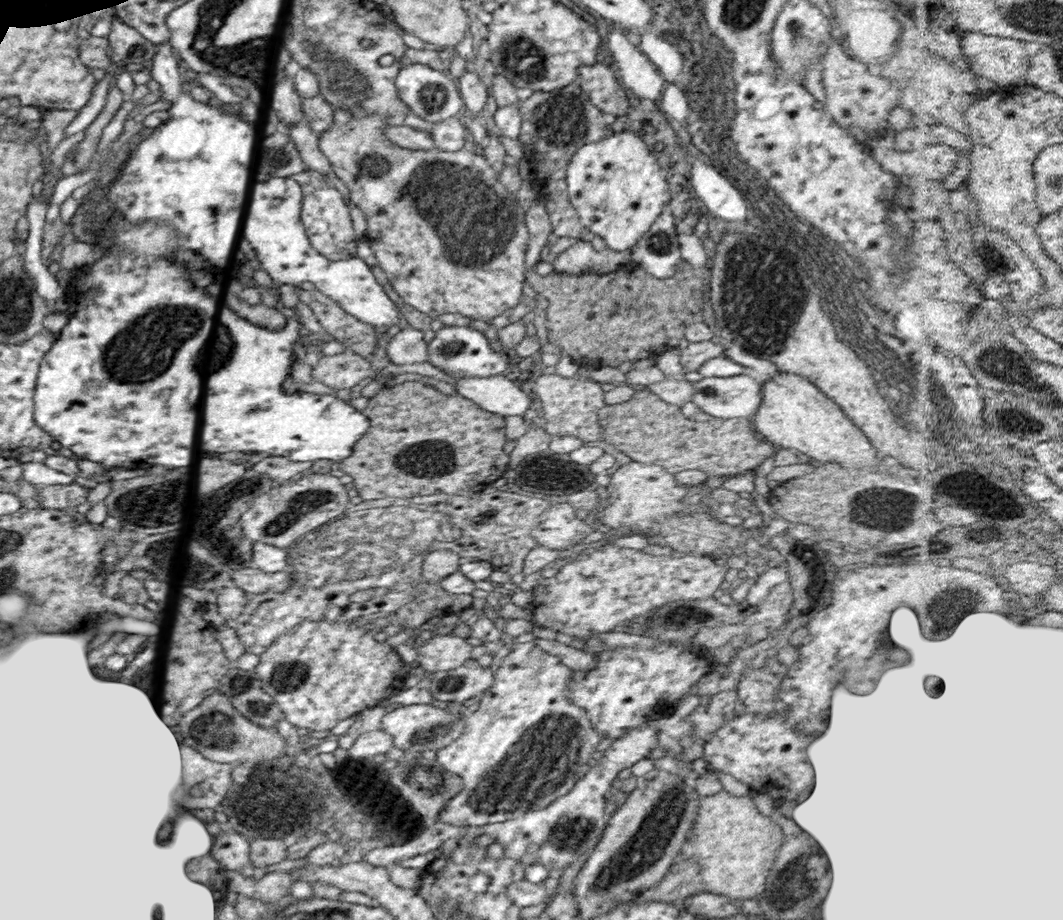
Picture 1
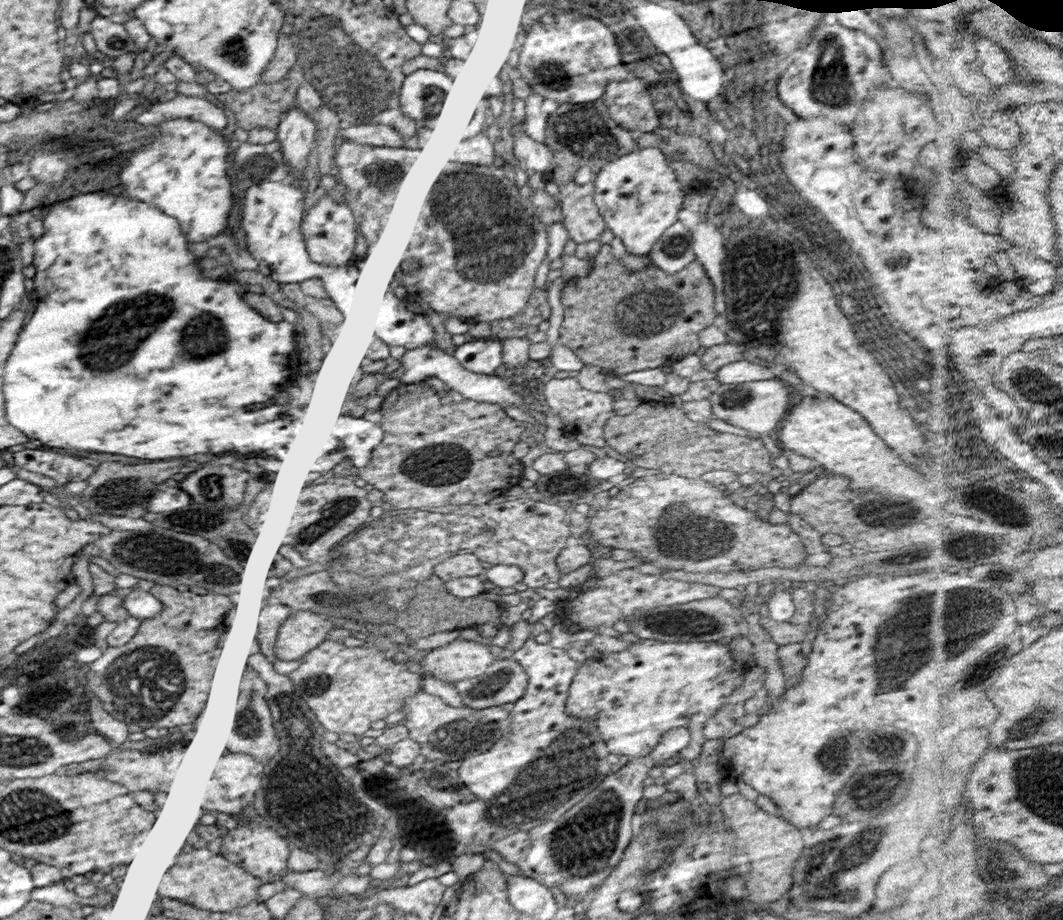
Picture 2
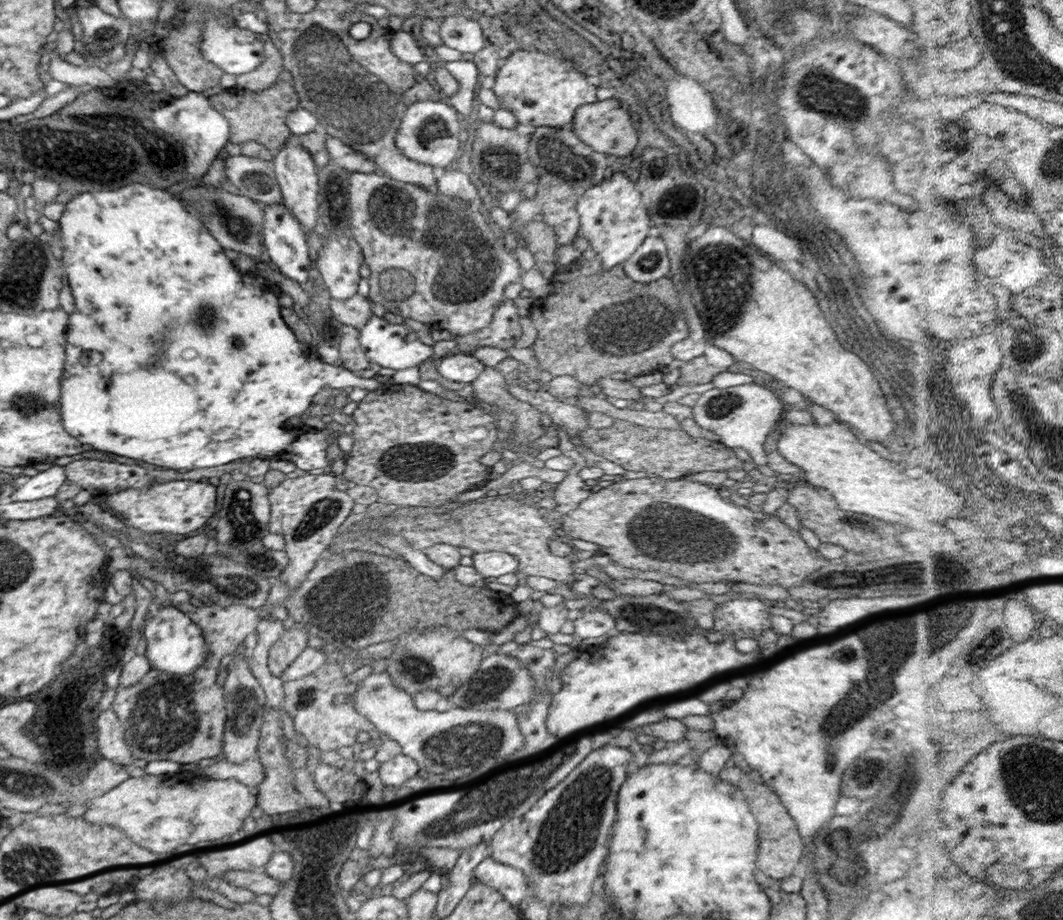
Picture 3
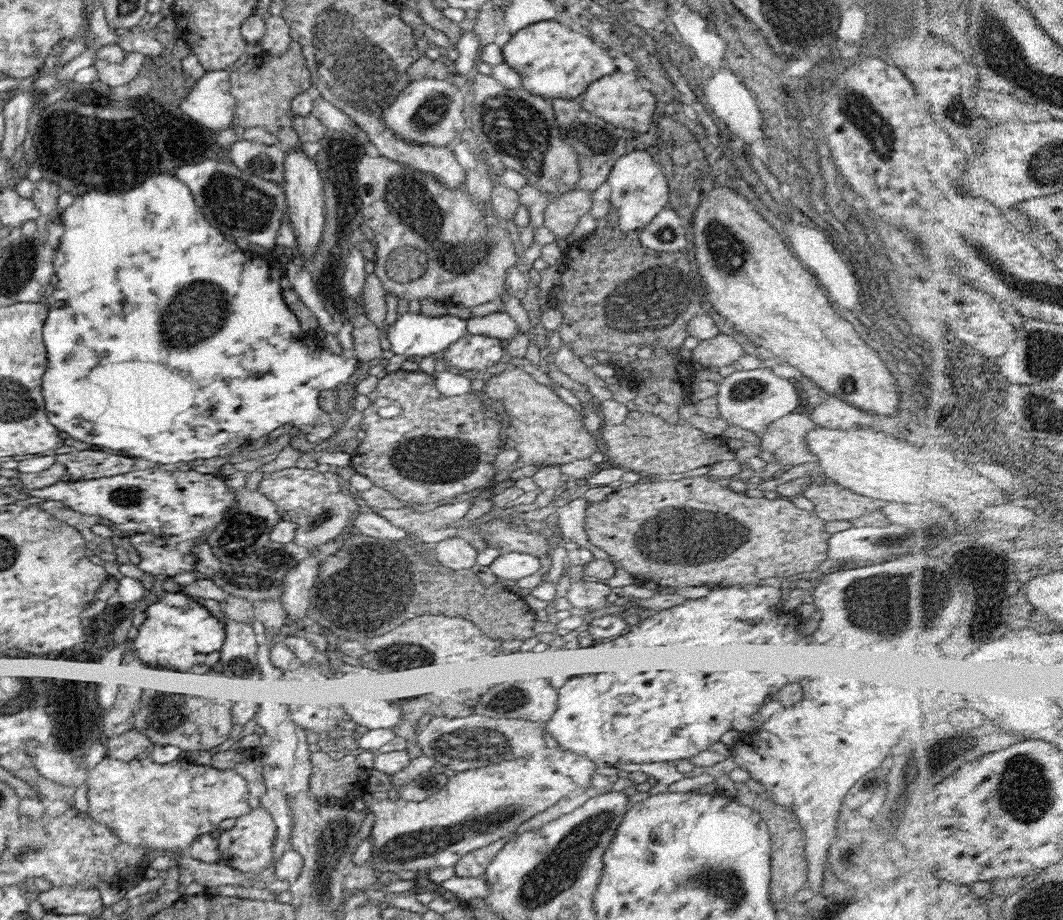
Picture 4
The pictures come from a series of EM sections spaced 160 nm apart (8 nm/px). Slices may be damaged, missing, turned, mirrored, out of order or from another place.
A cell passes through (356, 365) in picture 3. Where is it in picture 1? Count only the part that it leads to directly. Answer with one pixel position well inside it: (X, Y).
(361, 337)

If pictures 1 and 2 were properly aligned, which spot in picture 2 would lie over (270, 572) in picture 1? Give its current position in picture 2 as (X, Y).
(296, 579)

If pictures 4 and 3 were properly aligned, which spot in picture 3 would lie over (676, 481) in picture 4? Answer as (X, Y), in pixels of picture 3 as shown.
(667, 486)

